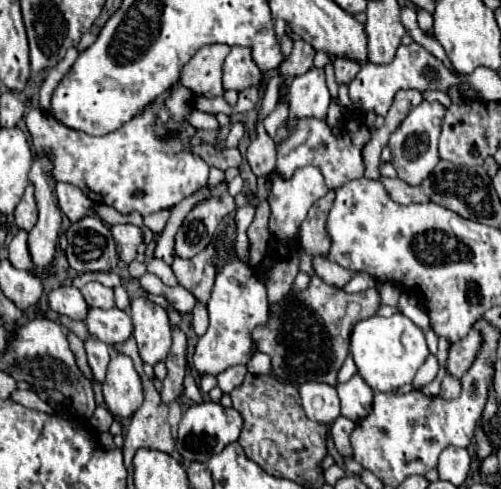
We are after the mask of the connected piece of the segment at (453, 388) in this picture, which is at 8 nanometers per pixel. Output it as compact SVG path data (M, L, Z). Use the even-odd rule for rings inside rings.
M446 374L444 380L442 380L440 396L444 396L444 398L458 398L458 394L460 394L460 380L458 378L450 378L450 374Z

